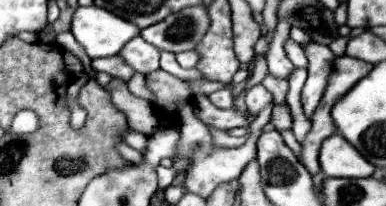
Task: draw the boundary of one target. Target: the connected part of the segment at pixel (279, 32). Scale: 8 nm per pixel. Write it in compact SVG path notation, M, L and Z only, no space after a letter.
M280 21L278 27L276 27L276 35L272 39L272 45L266 53L266 65L268 65L268 71L274 75L274 77L280 77L280 79L290 79L292 71L296 69L292 65L292 61L286 57L284 53L284 41L288 37L288 31L290 31L290 25Z

